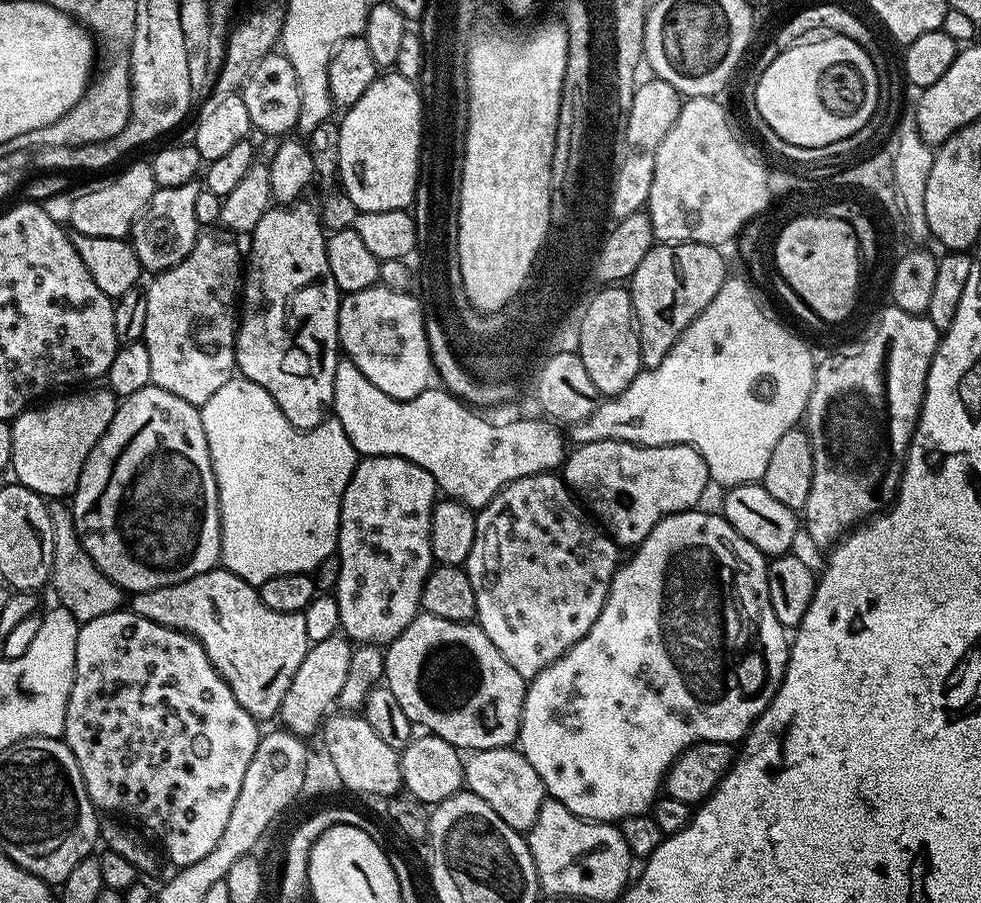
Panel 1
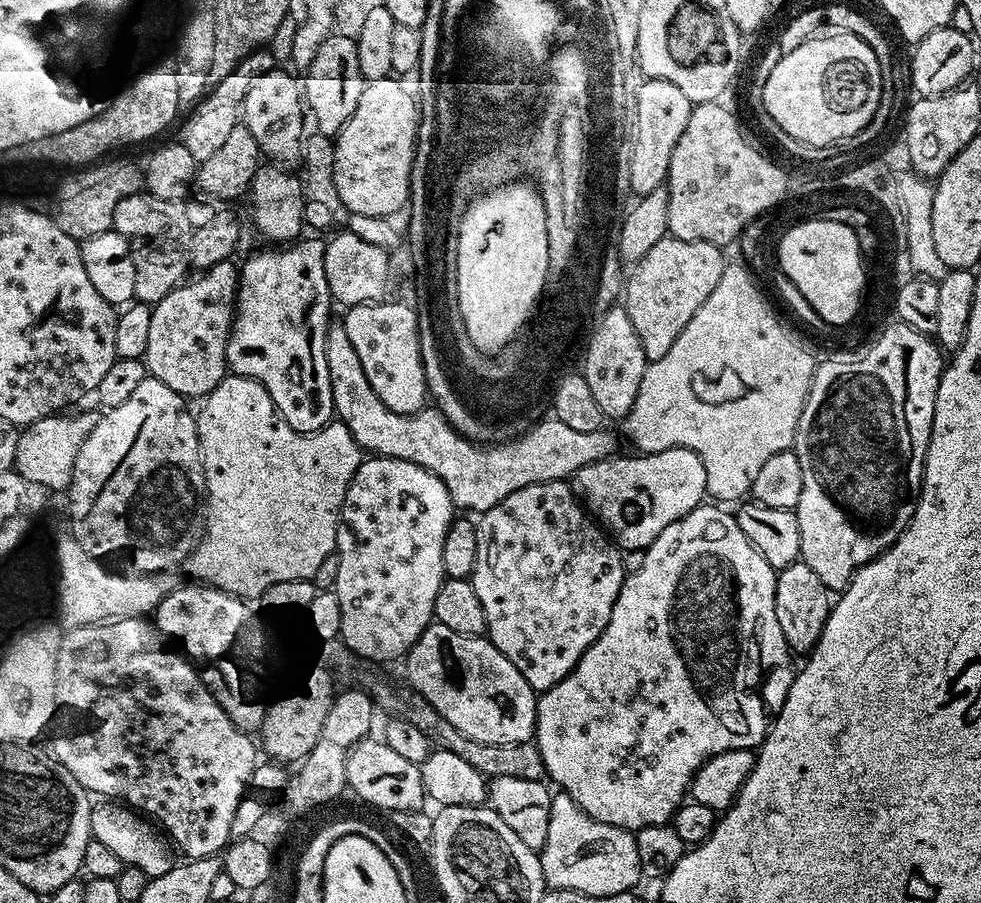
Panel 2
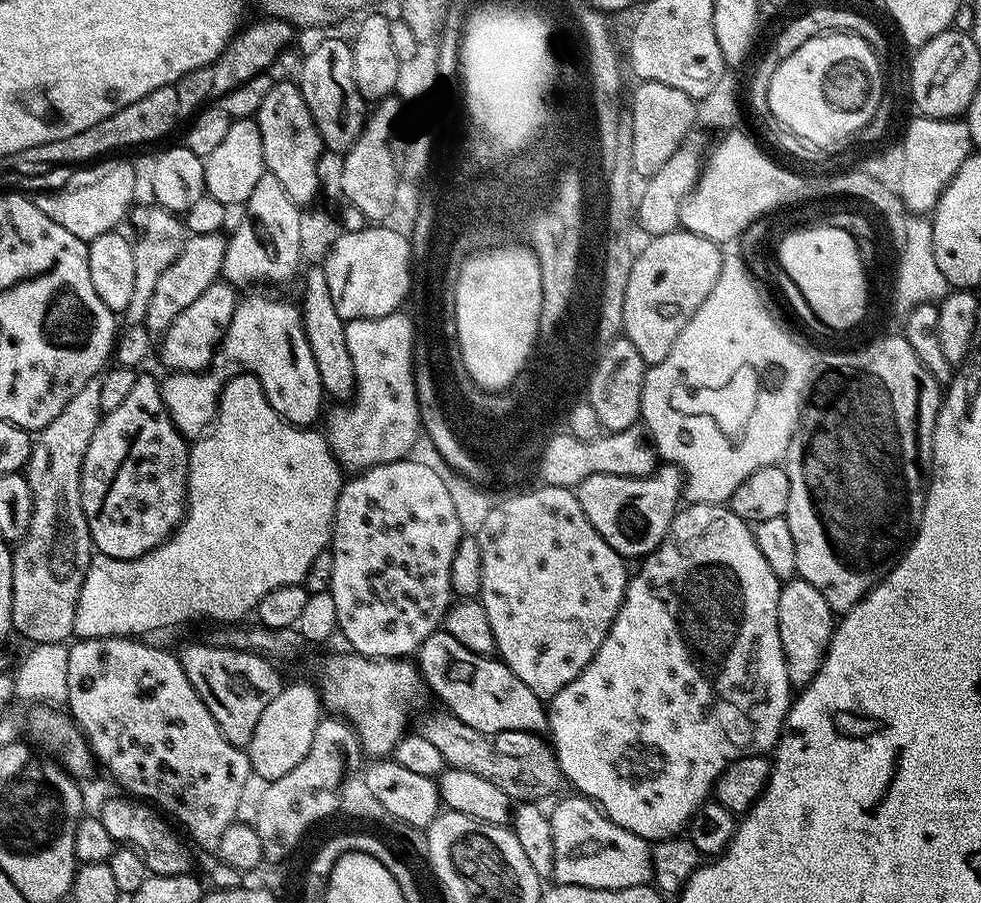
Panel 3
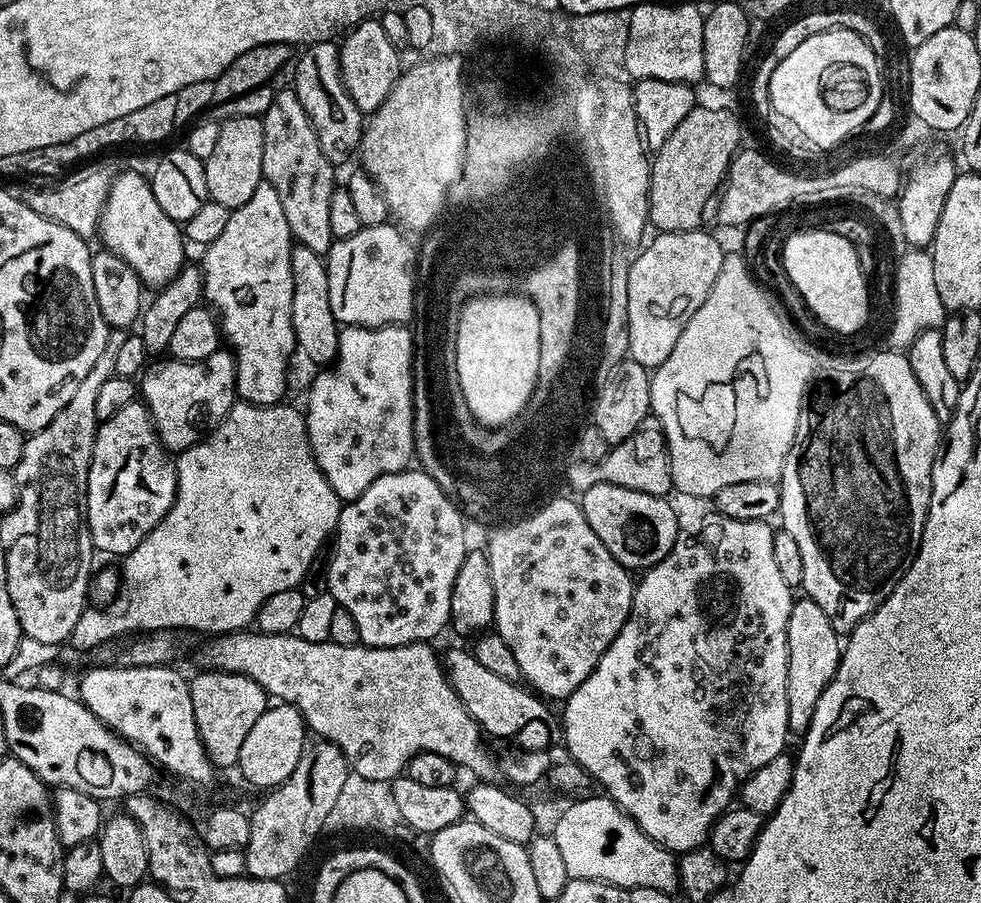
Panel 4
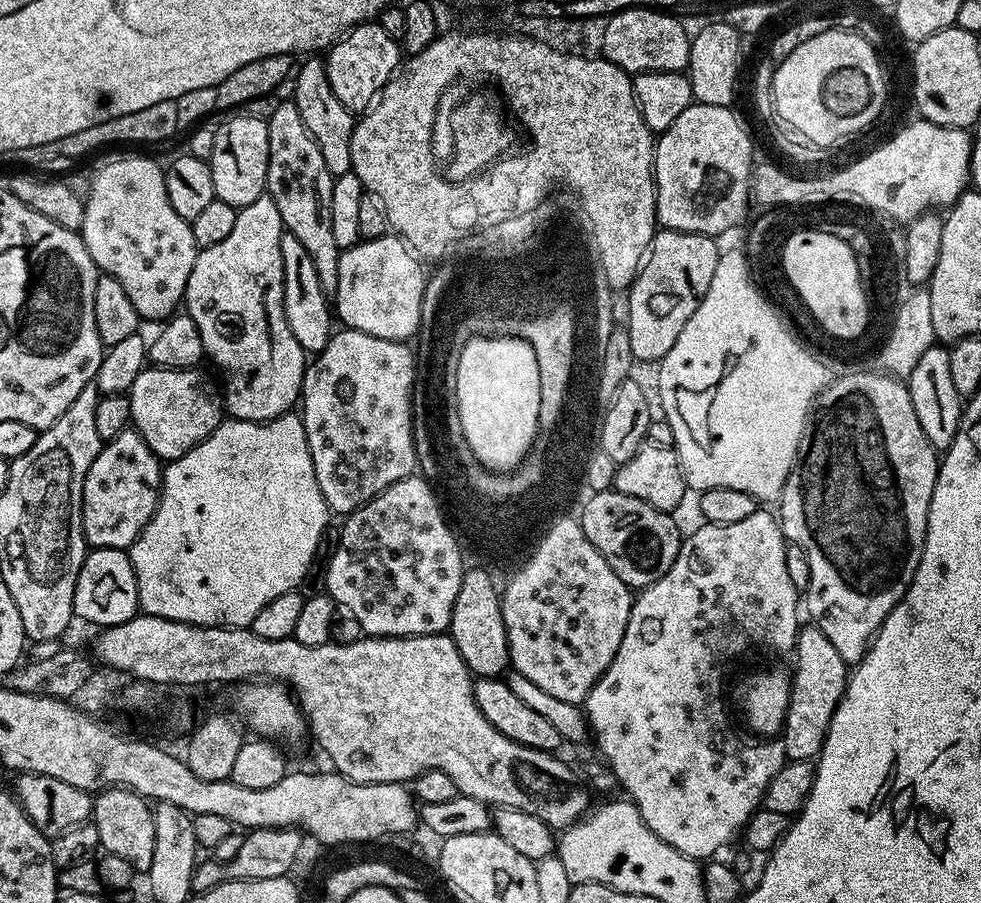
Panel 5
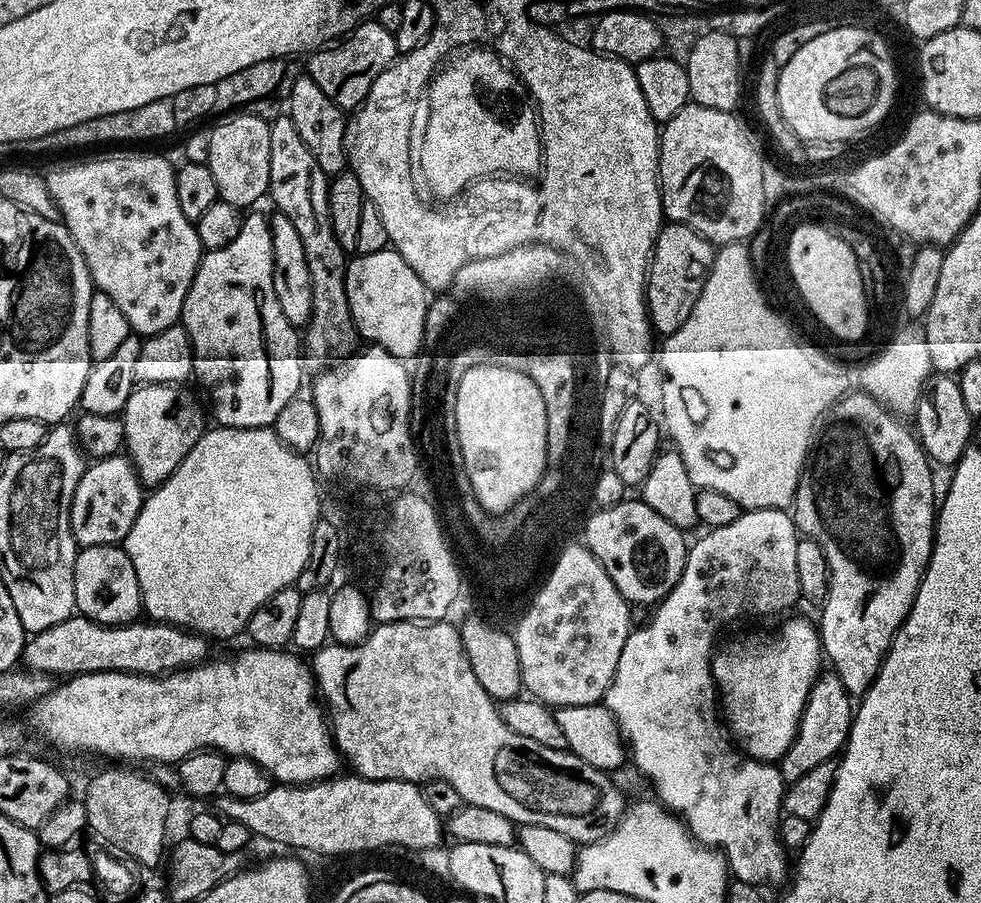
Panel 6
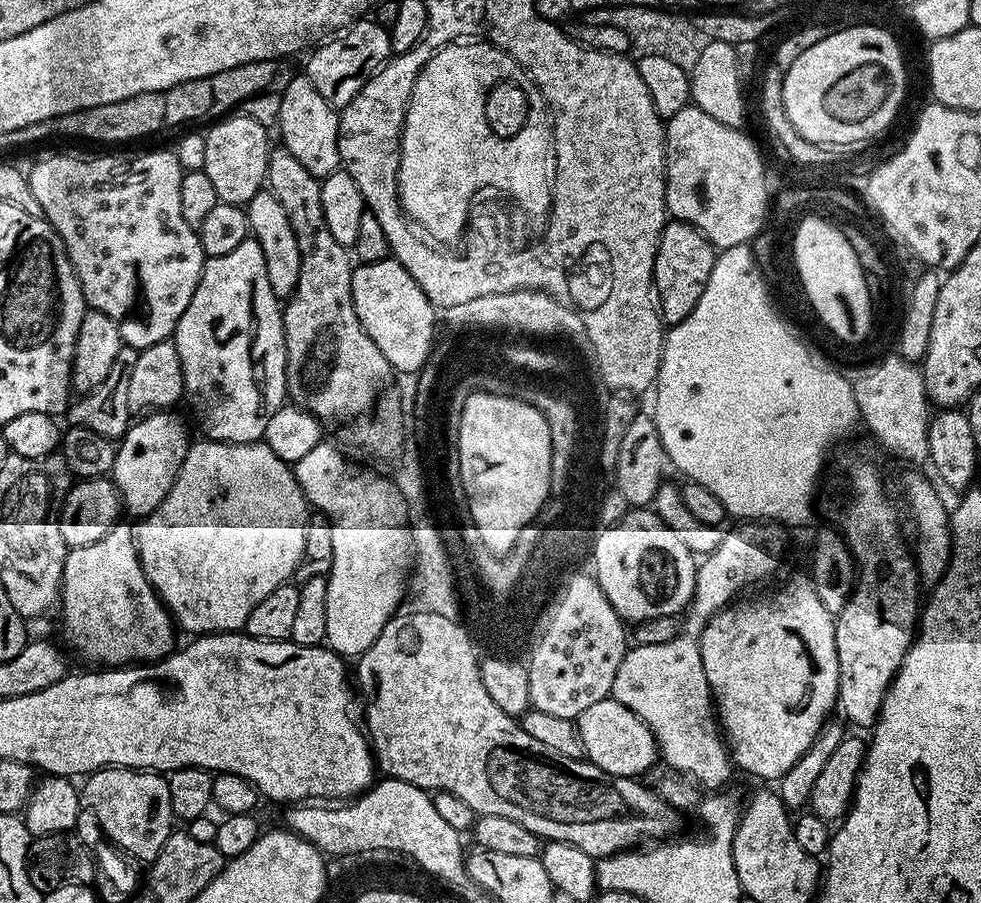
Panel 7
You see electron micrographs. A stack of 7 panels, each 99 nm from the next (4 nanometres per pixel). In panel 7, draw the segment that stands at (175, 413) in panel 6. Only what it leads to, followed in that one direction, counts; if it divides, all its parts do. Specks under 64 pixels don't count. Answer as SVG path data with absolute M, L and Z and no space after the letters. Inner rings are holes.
M153 410L133 419L129 423L128 433L116 444L110 479L127 515L129 512L135 518L143 518L162 506L166 494L170 494L178 478L178 470L182 470L190 437L187 426L176 420L174 413L172 410Z

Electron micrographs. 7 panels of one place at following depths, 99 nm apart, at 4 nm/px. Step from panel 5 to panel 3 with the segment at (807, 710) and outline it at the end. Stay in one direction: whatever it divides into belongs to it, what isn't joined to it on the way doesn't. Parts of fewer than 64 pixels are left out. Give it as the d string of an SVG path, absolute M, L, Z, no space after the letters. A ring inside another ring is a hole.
M793 578L781 587L778 598L778 638L782 642L782 654L786 658L788 682L793 689L803 690L816 677L824 661L824 655L828 653L833 631L834 613L832 607L828 605L826 598L822 598L822 594L814 586L810 586L810 582Z

